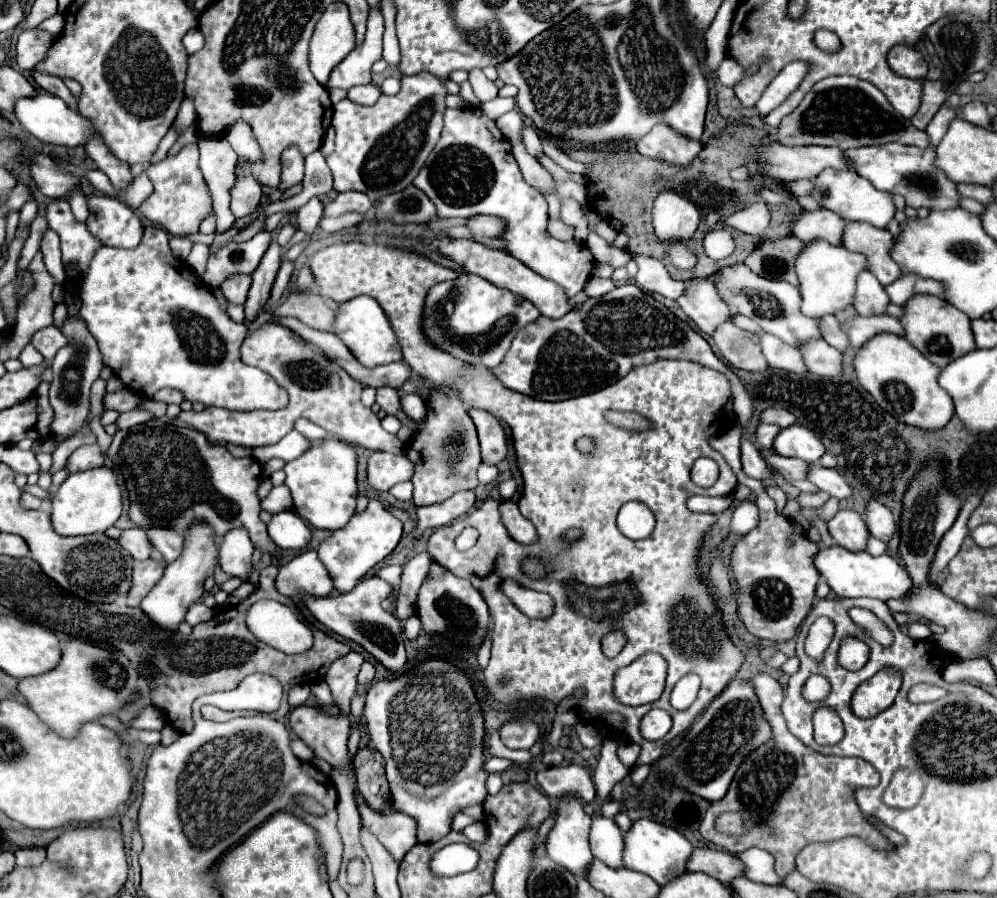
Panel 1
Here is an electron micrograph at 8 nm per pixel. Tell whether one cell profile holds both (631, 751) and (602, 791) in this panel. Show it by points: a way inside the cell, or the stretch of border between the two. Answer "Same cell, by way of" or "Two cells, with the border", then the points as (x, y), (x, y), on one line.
Two cells, with the border (619, 742), (619, 746), (617, 747), (618, 758), (620, 759), (620, 762), (624, 764), (624, 766), (627, 766), (629, 769), (632, 770)

